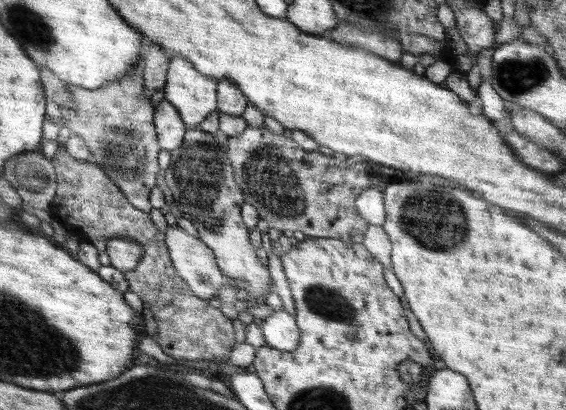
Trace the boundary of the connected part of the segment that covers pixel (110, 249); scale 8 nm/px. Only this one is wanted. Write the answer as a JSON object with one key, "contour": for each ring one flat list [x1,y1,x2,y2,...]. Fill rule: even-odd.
{"contour":[[114,238,107,241,105,251,112,267,122,273,128,273,138,266,144,249,131,238]]}

